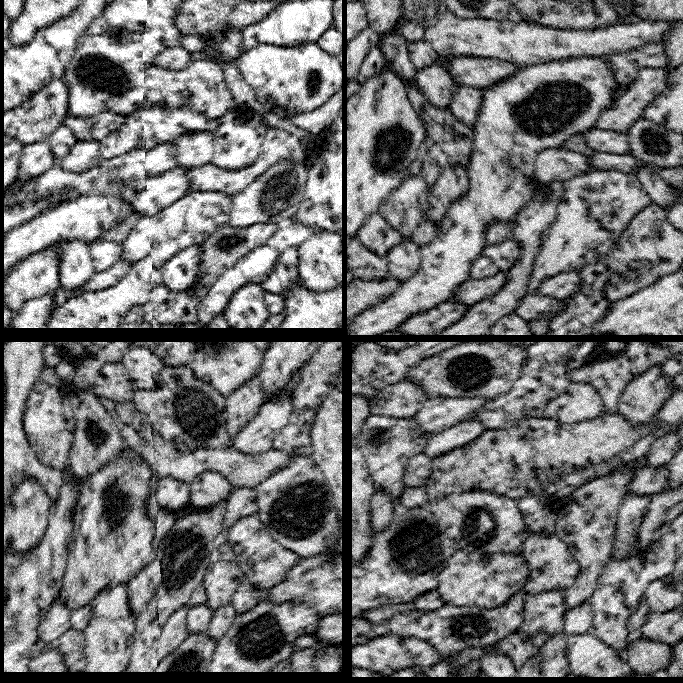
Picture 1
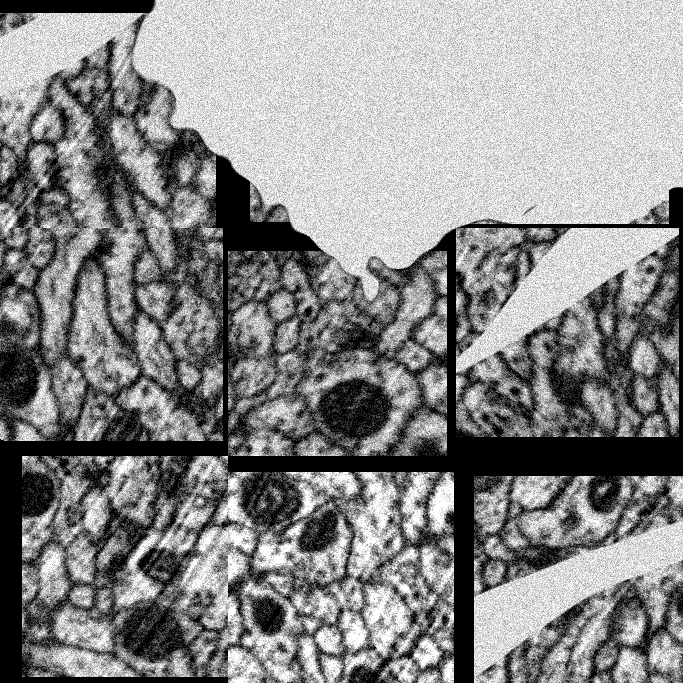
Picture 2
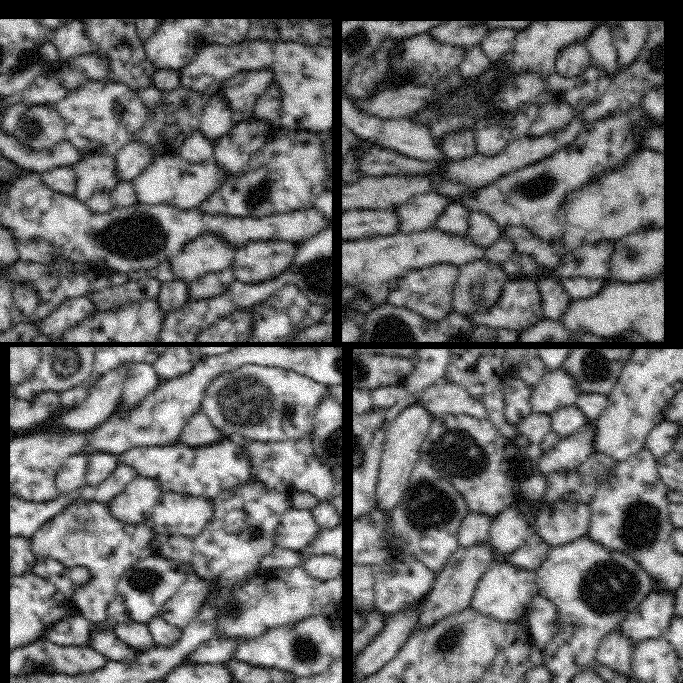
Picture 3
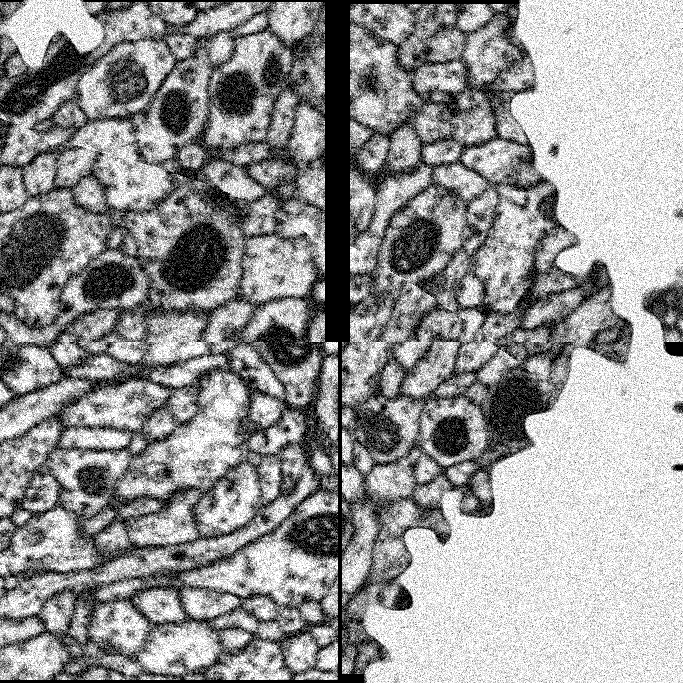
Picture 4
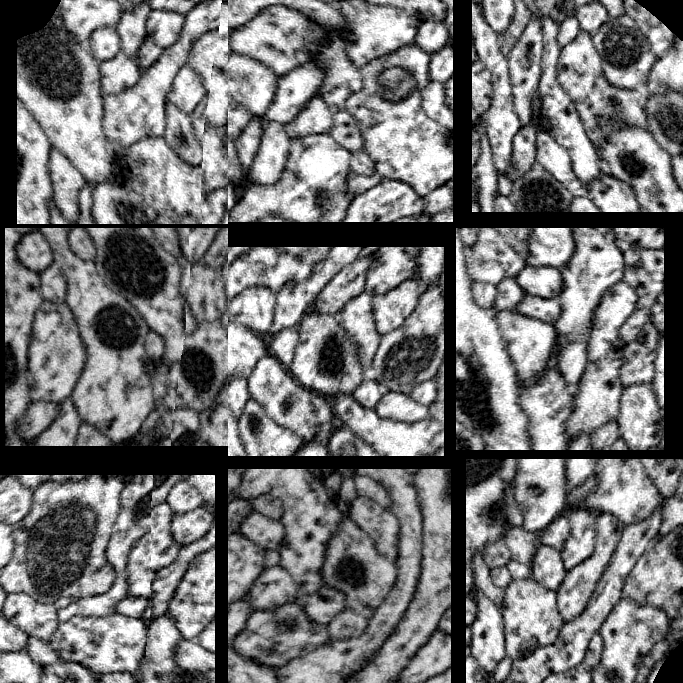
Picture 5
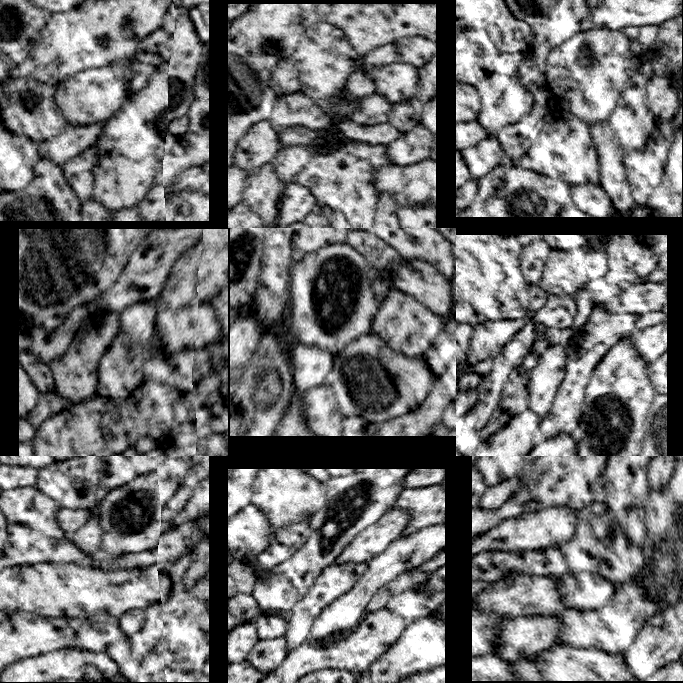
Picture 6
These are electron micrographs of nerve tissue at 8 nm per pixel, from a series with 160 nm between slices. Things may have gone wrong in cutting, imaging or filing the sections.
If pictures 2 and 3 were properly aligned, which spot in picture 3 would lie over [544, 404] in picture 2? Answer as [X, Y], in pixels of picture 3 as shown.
[146, 561]

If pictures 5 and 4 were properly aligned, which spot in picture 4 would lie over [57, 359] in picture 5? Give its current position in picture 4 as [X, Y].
[110, 88]

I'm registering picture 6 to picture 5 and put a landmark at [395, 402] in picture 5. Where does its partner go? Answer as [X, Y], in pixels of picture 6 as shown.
[343, 403]

